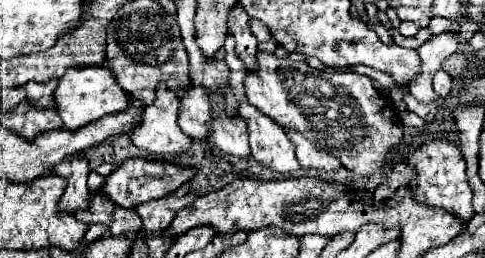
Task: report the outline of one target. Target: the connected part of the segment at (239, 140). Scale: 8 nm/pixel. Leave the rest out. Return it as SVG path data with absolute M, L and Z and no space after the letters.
M210 97L212 103L212 133L208 137L208 143L212 147L218 147L222 153L248 159L250 157L250 147L248 147L248 129L242 117L236 117L232 121L224 113L224 97Z

